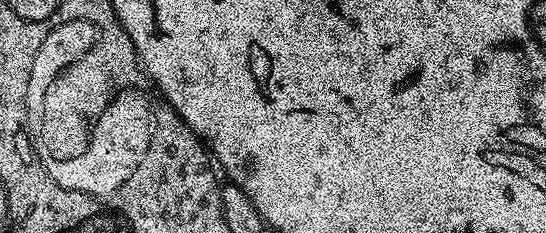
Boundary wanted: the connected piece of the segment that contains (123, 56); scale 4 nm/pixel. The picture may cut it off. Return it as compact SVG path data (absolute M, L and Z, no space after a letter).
M115 19L113 24L98 23L95 28L97 34L92 47L56 79L56 87L46 99L46 115L42 115L41 120L55 122L61 114L75 121L92 119L108 106L117 93L137 88L138 83L143 82L144 75L133 41L126 35L120 21Z

